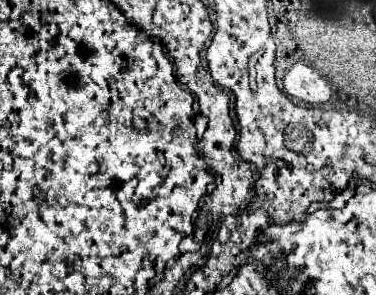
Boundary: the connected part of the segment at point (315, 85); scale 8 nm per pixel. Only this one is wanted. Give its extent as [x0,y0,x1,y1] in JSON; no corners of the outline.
[284,61,332,105]

